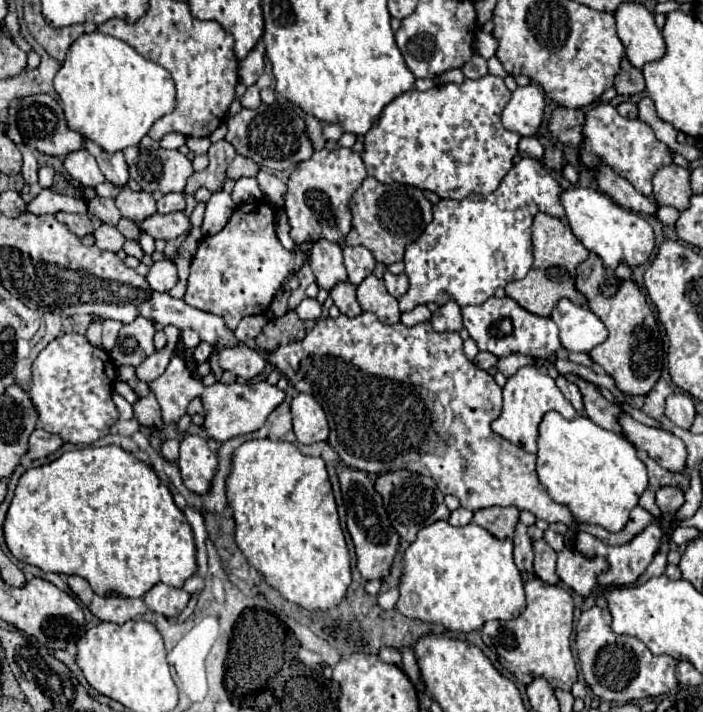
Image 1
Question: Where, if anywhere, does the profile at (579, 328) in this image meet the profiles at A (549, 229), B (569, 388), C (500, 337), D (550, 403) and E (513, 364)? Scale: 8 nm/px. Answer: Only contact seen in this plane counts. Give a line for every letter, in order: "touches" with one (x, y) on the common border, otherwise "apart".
A: touches (569, 300)
B: apart
C: touches (558, 330)
D: apart
E: apart

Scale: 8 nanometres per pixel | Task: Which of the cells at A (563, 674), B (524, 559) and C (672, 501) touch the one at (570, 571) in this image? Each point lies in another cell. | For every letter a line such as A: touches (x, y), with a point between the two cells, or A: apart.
A: touches (566, 587)
B: apart
C: apart

